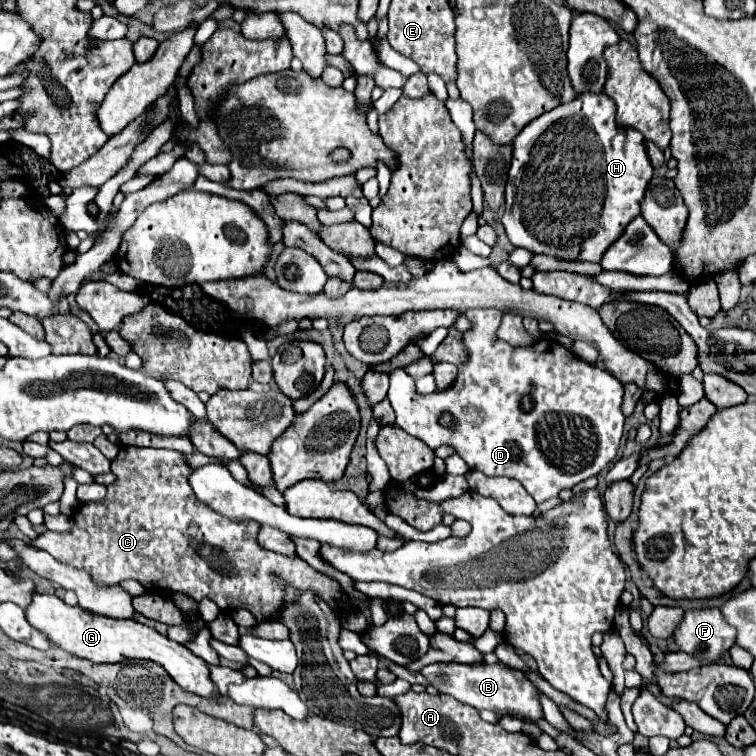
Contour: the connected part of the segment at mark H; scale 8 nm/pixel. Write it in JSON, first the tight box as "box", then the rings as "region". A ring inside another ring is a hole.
{"box":[501,92,653,262],"region":[[[605,92],[581,94],[575,100],[549,110],[541,118],[535,118],[513,140],[513,162],[509,168],[501,222],[509,240],[519,248],[565,260],[599,262],[605,250],[623,234],[625,226],[639,216],[639,204],[651,176],[653,166],[645,152],[645,138],[637,130],[615,122],[613,100],[605,96]],[[597,200],[601,202],[601,210],[595,212],[593,204]]]}

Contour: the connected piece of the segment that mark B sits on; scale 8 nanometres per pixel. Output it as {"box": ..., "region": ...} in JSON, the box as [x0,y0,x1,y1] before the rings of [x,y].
{"box":[421,664,543,720],"region":[[[429,664],[421,670],[421,674],[429,680],[431,686],[435,686],[441,694],[449,694],[455,700],[469,704],[477,710],[491,710],[491,712],[521,712],[521,716],[539,720],[543,718],[543,710],[537,698],[537,688],[523,676],[523,672],[517,672],[503,664]]]}

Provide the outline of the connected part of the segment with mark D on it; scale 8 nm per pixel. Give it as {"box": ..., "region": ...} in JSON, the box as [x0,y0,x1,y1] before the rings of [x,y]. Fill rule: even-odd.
{"box":[387,308,625,502],"region":[[[475,308],[467,312],[467,318],[473,324],[473,328],[463,334],[463,342],[469,348],[469,362],[459,366],[457,380],[447,392],[419,396],[415,394],[413,378],[403,368],[397,368],[389,374],[391,386],[387,398],[395,408],[397,424],[407,434],[423,440],[429,448],[451,444],[471,470],[479,470],[485,476],[515,478],[535,502],[545,502],[563,488],[573,488],[577,482],[597,476],[617,456],[625,426],[625,416],[621,412],[623,384],[607,370],[583,362],[555,340],[541,338],[527,348],[513,348],[507,342],[497,340],[495,332],[503,316],[499,311],[497,308]],[[443,410],[455,416],[457,424],[453,430],[439,424],[437,418]]]}

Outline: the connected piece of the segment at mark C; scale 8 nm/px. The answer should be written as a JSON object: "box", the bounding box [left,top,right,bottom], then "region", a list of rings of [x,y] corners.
{"box":[31,446,347,622],"region":[[[137,446],[121,448],[117,458],[111,462],[111,472],[117,480],[107,486],[107,496],[103,498],[103,502],[97,500],[79,504],[75,508],[73,526],[69,532],[47,530],[37,540],[31,540],[31,544],[49,552],[59,562],[67,562],[79,570],[87,570],[101,584],[119,584],[127,578],[133,578],[141,582],[149,592],[179,592],[193,598],[195,602],[211,598],[221,612],[245,608],[257,618],[257,622],[279,620],[285,584],[293,584],[299,592],[315,590],[337,614],[347,610],[347,594],[333,578],[317,572],[301,558],[281,556],[277,552],[261,548],[257,544],[257,532],[261,526],[255,520],[235,522],[201,504],[187,484],[185,474],[191,474],[191,468],[183,462],[181,452]]]}

